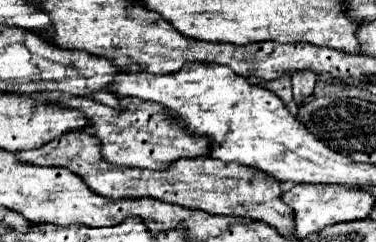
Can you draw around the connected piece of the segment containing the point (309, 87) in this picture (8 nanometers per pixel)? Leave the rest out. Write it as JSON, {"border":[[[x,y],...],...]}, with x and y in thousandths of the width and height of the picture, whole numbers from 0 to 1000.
{"border":[[[785,293],[774,326],[779,326],[779,401],[790,426],[806,426],[806,409],[816,409],[832,384],[843,310],[832,310],[832,293]]]}

